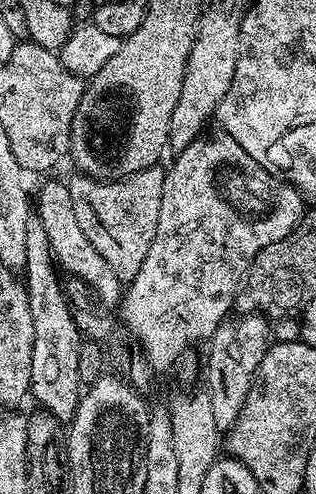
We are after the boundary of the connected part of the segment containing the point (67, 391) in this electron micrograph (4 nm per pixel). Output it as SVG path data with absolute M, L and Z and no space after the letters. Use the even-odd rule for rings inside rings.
M30 216L27 223L27 259L23 270L23 284L31 303L31 327L35 327L29 392L44 412L51 414L56 421L68 423L73 420L83 392L79 379L79 351L83 338L73 318L69 299L65 296L62 278L57 278L57 273L59 269L53 259L47 231L38 216Z

